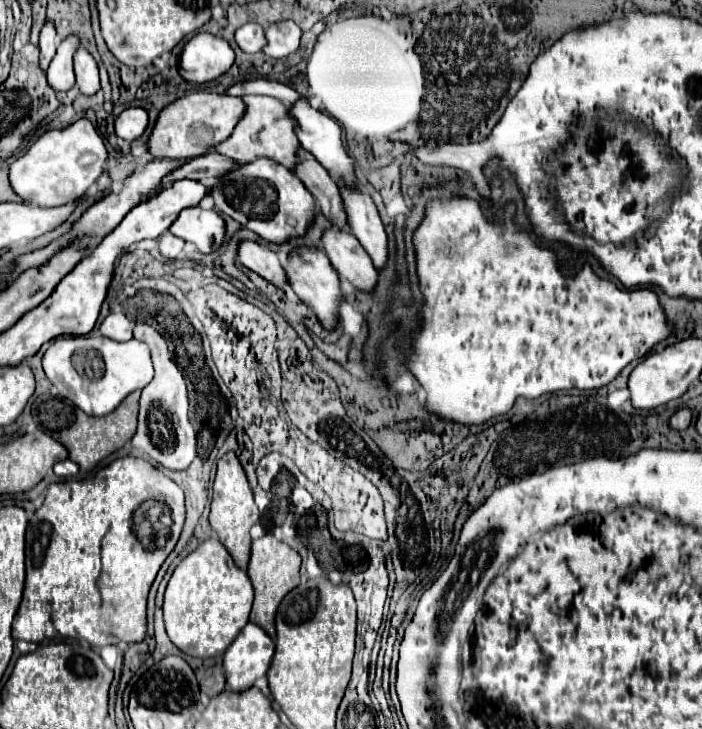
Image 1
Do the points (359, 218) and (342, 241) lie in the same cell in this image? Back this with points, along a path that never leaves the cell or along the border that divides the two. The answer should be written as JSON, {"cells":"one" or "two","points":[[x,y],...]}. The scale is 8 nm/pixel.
{"cells":"two","points":[[347,230],[351,231],[351,234],[359,240],[361,246],[369,254],[375,268],[378,270]]}

